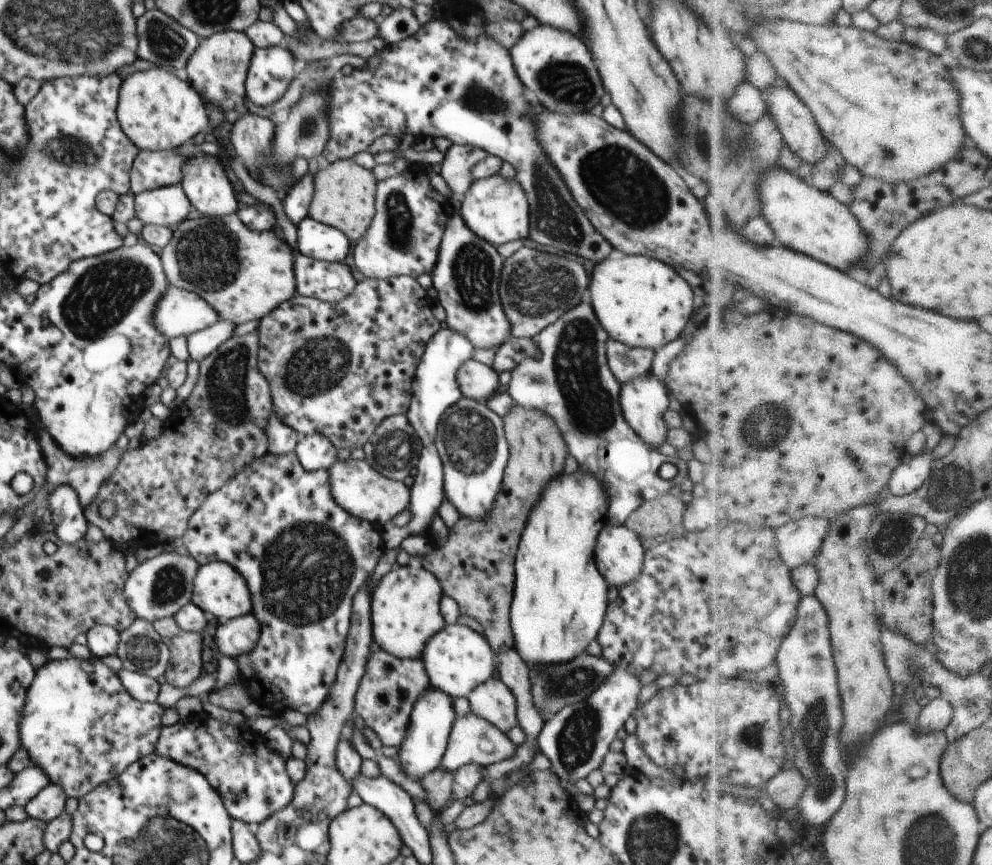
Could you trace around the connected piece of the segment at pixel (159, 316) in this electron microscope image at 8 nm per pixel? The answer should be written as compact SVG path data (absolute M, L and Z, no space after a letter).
M170 285L158 301L154 324L169 340L176 336L189 337L212 326L220 318L201 296Z

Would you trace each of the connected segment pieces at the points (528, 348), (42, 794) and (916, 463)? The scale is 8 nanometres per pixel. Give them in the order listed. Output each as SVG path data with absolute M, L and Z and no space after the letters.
M510 336L496 353L492 368L498 374L505 370L512 372L514 367L518 366L525 358L538 356L538 352L539 348L534 339Z
M48 783L24 807L29 817L49 823L64 812L64 804L66 804L67 798L66 792L60 785Z
M924 452L908 464L902 464L888 488L891 495L905 497L920 490L928 484L935 462L934 454Z

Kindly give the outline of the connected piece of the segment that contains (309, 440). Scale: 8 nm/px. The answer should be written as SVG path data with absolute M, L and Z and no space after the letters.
M320 433L300 436L294 451L307 471L329 470L338 461L338 449Z

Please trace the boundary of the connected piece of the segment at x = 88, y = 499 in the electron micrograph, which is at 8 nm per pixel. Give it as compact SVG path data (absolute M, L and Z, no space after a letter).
M38 429L37 436L47 462L48 493L50 494L58 485L68 484L77 492L79 501L84 507L87 507L98 496L100 487L112 478L118 463L122 460L123 451L117 449L115 444L106 452L93 457L73 457L56 444L46 429Z

